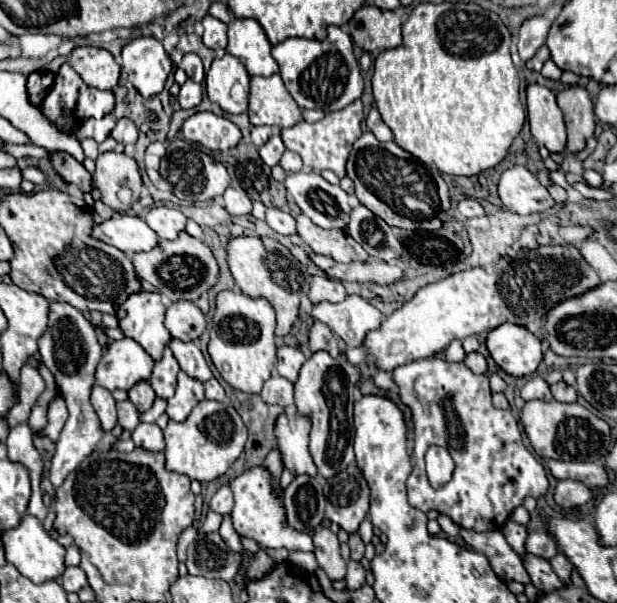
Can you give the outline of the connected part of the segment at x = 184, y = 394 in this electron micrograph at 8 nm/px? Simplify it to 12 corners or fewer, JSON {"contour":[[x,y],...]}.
{"contour":[[180,371],[166,413],[184,421],[204,399],[204,385]]}

